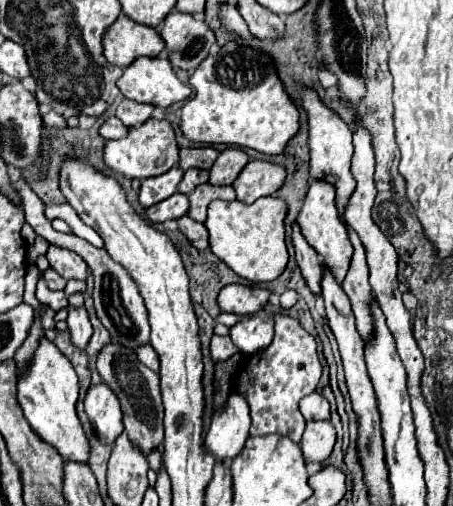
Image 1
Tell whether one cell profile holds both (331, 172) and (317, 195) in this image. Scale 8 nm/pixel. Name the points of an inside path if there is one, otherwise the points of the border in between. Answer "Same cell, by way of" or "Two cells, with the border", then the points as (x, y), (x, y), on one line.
Two cells, with the border (311, 181), (323, 180), (328, 182), (328, 184), (334, 186), (336, 193), (335, 201), (338, 216), (344, 223)

